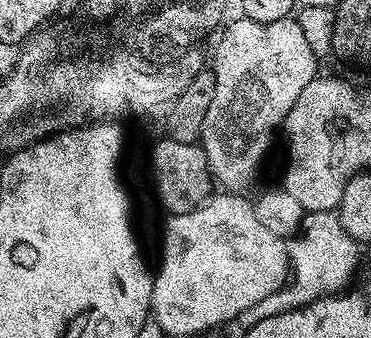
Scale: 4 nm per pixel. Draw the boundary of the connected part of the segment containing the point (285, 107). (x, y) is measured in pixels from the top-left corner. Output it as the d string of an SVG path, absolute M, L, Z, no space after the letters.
M242 16L236 18L236 22L226 23L227 31L215 46L215 87L213 100L203 117L201 145L214 181L218 185L220 182L224 191L247 192L255 182L254 174L266 164L275 146L275 133L280 133L283 121L289 116L293 104L297 104L297 96L305 92L305 84L317 77L317 59L313 52L309 52L309 44L294 17L272 22L258 22Z

